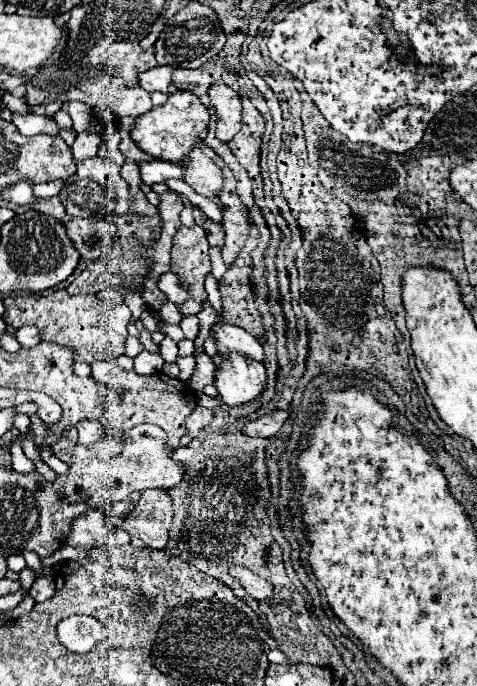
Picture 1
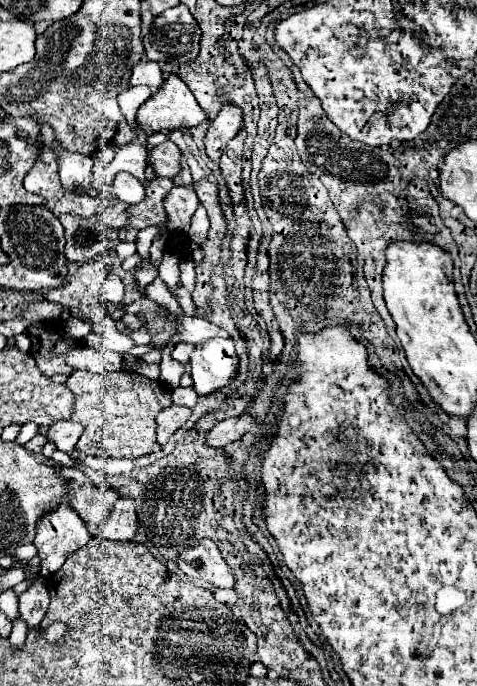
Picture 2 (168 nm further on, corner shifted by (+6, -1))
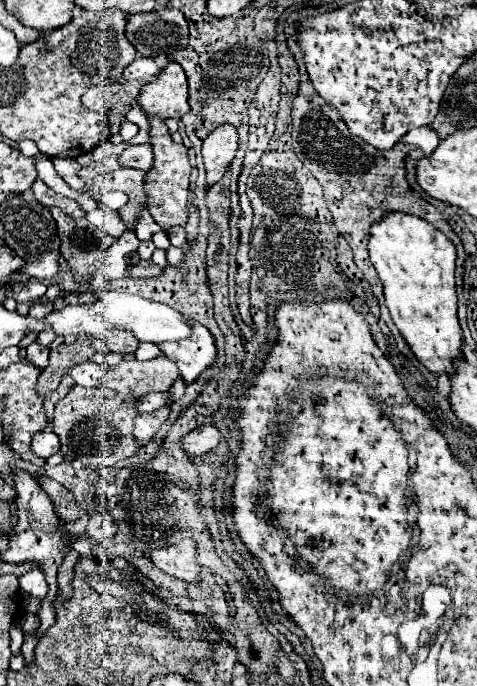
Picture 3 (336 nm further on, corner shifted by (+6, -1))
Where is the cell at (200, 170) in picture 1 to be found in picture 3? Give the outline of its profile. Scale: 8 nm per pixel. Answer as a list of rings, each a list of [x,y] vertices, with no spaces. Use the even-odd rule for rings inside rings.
[[[151,143],[129,145],[119,157],[119,165],[149,171],[153,167],[153,147],[151,147]]]

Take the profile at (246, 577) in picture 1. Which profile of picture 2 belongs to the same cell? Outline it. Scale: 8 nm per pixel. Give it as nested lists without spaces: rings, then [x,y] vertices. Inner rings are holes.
[[[201,539],[195,545],[189,545],[177,557],[177,567],[191,579],[207,581],[215,587],[233,587],[235,577],[227,563],[223,561],[219,549],[211,539]]]

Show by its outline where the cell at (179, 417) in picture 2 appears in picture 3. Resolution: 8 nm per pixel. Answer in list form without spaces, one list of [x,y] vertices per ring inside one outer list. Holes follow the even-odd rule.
[[[161,407],[161,409],[153,411],[153,413],[143,413],[143,415],[139,415],[139,419],[135,419],[135,431],[133,431],[135,439],[137,439],[137,441],[143,441],[143,443],[151,441],[151,439],[155,437],[155,433],[157,433],[157,431],[163,427],[163,423],[167,421],[169,413],[171,413],[171,407]]]

